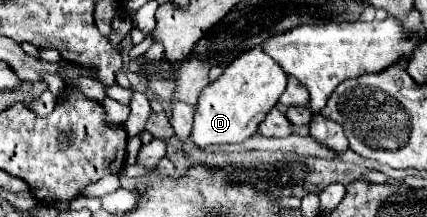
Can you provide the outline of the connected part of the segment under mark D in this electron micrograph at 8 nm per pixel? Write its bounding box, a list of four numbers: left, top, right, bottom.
[190,46,286,148]

